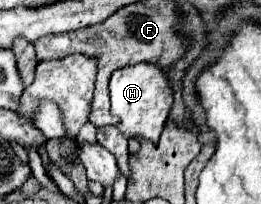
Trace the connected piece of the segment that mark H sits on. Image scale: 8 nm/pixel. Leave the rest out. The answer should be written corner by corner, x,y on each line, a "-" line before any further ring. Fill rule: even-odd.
152,62
130,64
124,68
118,68
112,74
110,100
112,100
112,114
120,118
120,124
116,128
122,134
158,142
172,106
172,84
168,80
166,70

